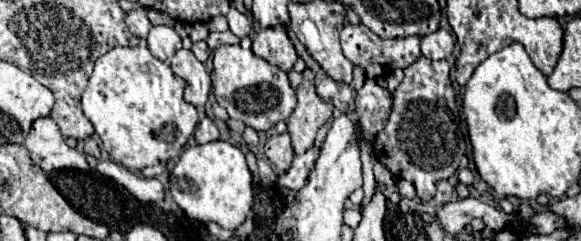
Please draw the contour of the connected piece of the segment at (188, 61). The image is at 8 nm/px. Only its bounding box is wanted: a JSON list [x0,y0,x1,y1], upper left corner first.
[170,50,210,108]

